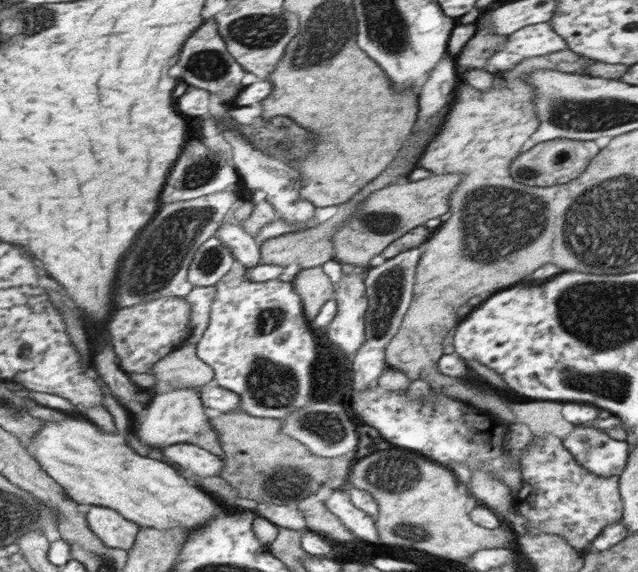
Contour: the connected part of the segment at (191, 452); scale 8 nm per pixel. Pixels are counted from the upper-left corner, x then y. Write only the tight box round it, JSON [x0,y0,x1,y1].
[164,443,223,477]

